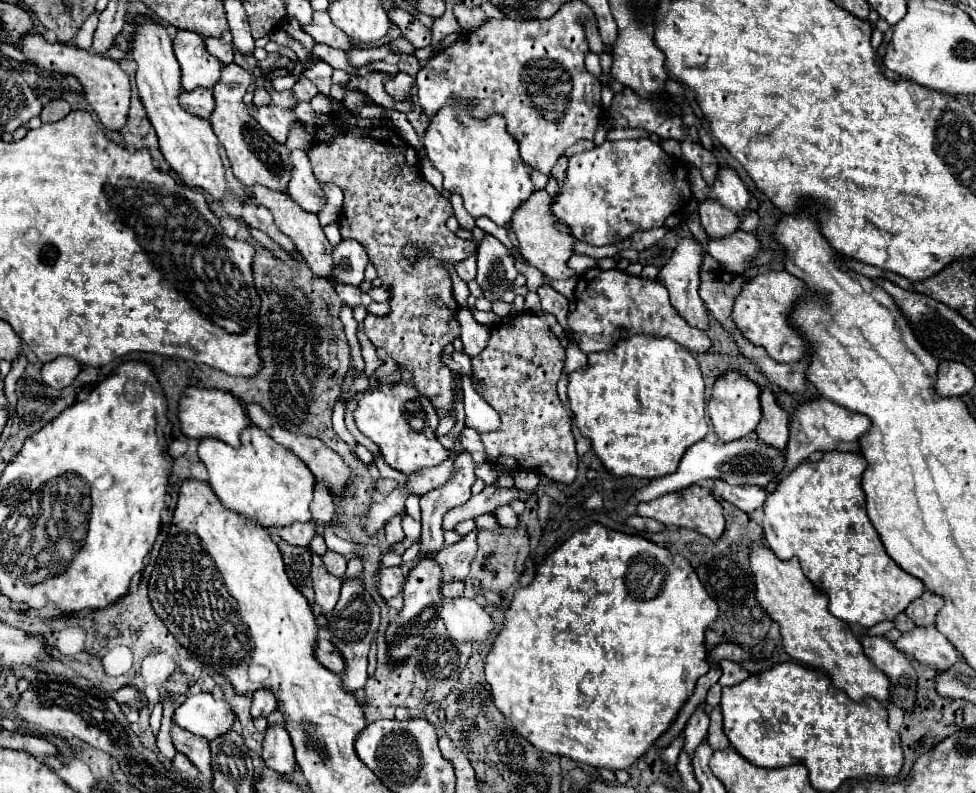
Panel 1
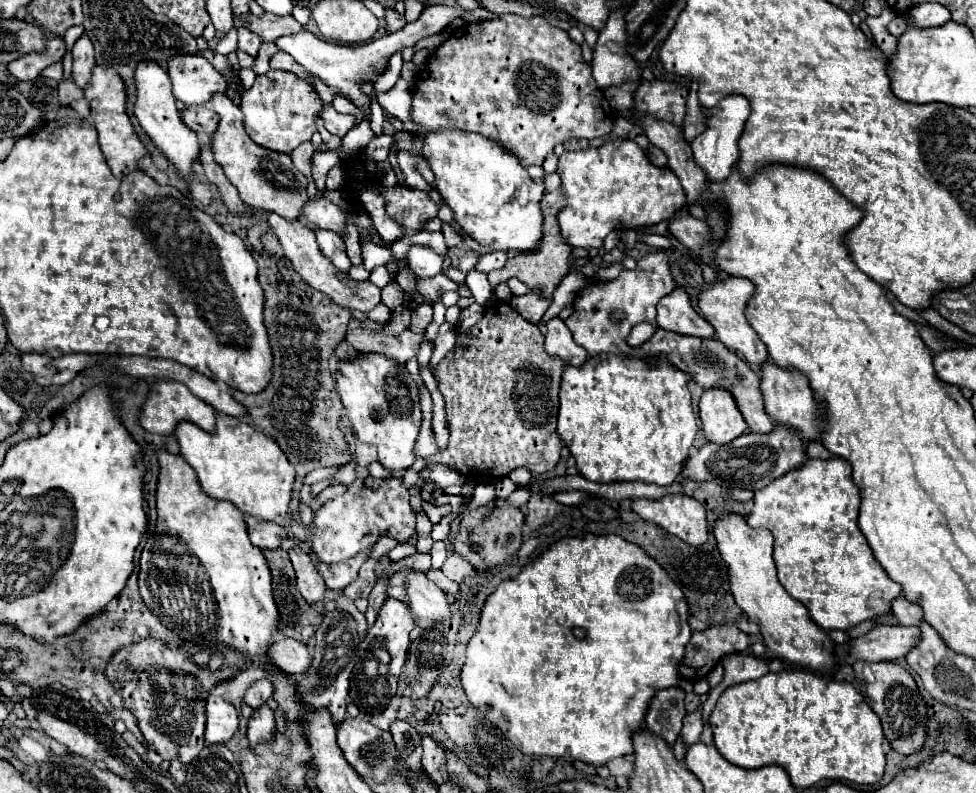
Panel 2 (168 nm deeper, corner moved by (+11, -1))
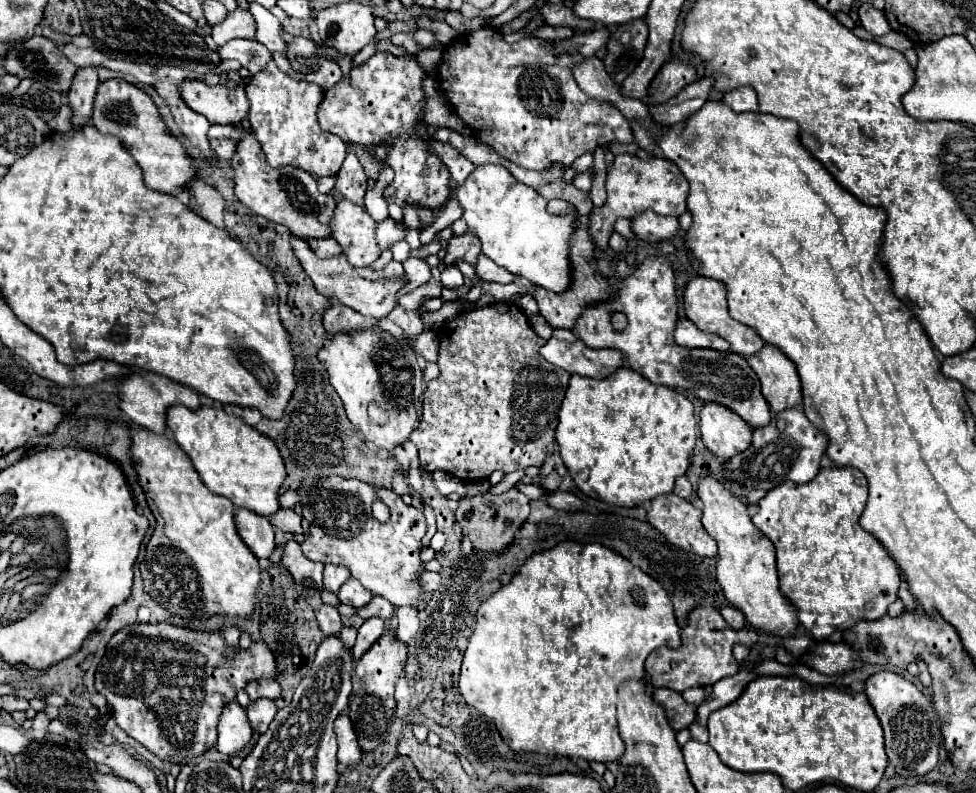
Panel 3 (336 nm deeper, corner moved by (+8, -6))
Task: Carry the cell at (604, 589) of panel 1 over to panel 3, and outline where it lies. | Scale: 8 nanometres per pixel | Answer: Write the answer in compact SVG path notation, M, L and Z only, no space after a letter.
M559 544L553 550L533 554L519 572L511 578L509 584L501 586L495 594L491 594L477 610L477 622L475 630L469 638L469 646L463 656L463 668L459 678L459 690L465 702L475 708L479 714L485 714L499 730L501 738L509 744L515 752L539 752L539 754L559 754L559 756L577 756L585 760L595 762L613 762L617 760L625 746L619 736L617 718L615 718L615 706L617 706L617 686L631 678L647 678L645 674L645 658L651 650L659 646L677 648L681 646L679 638L679 626L673 616L671 600L667 598L667 592L659 582L655 582L651 576L643 574L637 566L627 562L627 558L619 558L615 552L599 546L599 544L585 544L577 548L567 548L565 544Z

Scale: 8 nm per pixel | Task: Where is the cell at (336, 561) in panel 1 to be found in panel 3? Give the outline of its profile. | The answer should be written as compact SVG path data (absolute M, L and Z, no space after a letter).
M325 564L325 570L323 570L323 584L325 584L325 590L331 590L331 592L337 592L341 588L341 584L349 578L349 570L345 566L335 566L335 564Z

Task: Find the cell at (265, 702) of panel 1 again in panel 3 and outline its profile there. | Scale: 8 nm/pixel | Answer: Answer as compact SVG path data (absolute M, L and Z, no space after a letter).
M259 678L255 682L249 682L245 686L245 692L249 694L251 700L255 698L269 698L269 700L275 700L279 694L281 694L281 686L277 684L277 680L273 678Z

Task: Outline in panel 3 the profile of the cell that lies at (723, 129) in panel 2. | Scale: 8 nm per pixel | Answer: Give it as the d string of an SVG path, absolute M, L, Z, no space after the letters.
M741 86L723 96L723 104L727 104L731 110L757 110L757 94L751 90L751 86Z

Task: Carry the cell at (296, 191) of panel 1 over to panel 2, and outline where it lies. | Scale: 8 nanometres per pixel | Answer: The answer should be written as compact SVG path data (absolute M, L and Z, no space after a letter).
M318 197L318 199L308 199L308 201L304 203L300 221L312 223L312 225L316 225L316 227L330 229L330 231L336 231L338 235L342 235L346 217L342 215L342 211L340 211L334 203L330 203L330 201L324 199L324 197Z

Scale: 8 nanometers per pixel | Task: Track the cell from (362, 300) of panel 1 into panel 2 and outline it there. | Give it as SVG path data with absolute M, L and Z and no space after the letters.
M268 213L268 223L272 227L272 231L276 233L282 249L284 249L284 255L292 261L296 273L308 283L312 285L314 289L322 291L324 295L328 295L332 301L336 301L338 305L342 307L348 307L348 309L358 309L362 313L368 313L370 309L374 309L378 303L380 303L380 289L376 285L372 285L370 281L362 281L362 283L356 283L352 281L348 275L340 273L318 249L318 243L316 243L316 237L314 237L314 231L304 225L302 221L288 221L276 213Z

